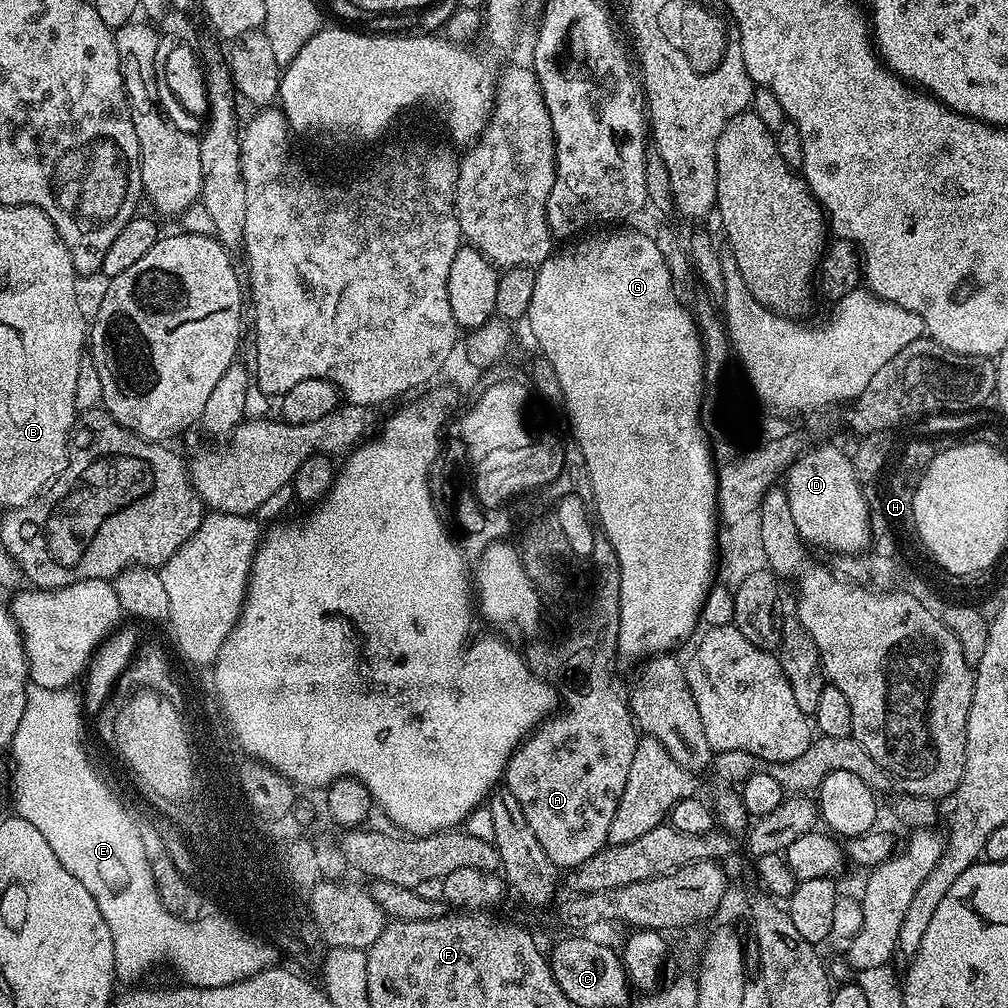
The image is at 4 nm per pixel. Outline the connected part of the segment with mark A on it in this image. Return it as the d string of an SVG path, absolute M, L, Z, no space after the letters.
M584 692L584 696L572 696L572 708L563 705L562 710L543 720L536 729L520 743L520 747L512 753L508 759L508 767L504 769L502 777L506 790L518 798L518 804L522 806L522 814L526 814L526 822L530 822L530 830L542 842L542 850L546 850L546 858L555 864L557 869L571 870L579 867L588 858L598 854L609 843L608 835L612 829L612 823L618 810L618 802L622 798L622 790L626 790L626 777L630 774L630 762L634 762L636 753L636 742L638 739L638 725L633 717L631 707L626 703L625 697L621 693L615 696L608 696L608 692Z

